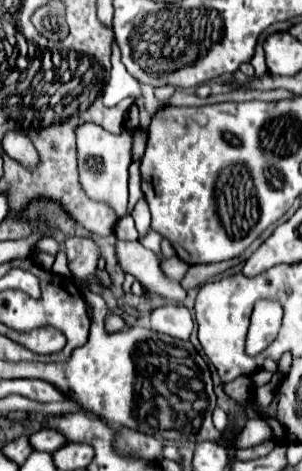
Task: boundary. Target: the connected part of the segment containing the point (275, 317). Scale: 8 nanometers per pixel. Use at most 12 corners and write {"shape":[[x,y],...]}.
{"shape":[[279,301],[255,303],[245,345],[249,357],[273,343],[281,329]]}

